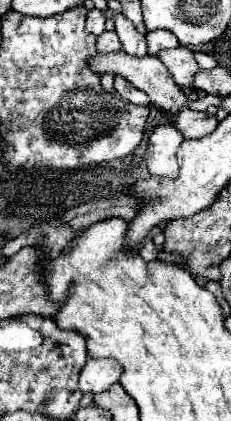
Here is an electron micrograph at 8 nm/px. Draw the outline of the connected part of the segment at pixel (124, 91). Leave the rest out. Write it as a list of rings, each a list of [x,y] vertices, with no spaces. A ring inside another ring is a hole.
[[[116,76],[114,79],[114,88],[124,100],[129,100],[133,104],[143,104],[147,106],[147,98],[145,92],[133,88],[133,86],[123,77]]]

